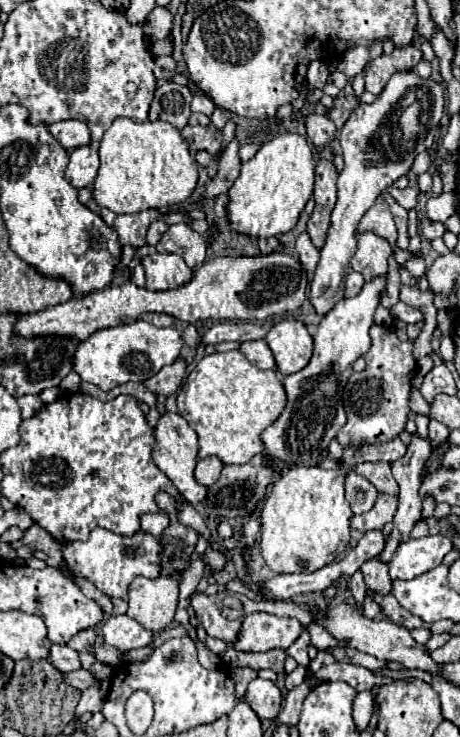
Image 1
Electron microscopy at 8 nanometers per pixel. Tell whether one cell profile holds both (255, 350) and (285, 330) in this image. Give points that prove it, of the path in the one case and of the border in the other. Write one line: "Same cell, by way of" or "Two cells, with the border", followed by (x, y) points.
Two cells, with the border (265, 340), (265, 342), (268, 344), (268, 347), (270, 347), (272, 353), (274, 354), (274, 359), (276, 360), (276, 365), (278, 366), (278, 372)

